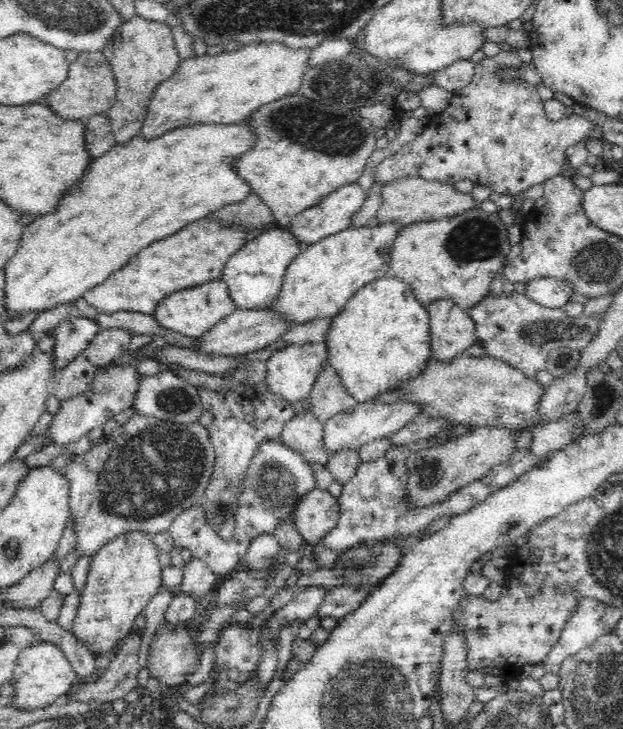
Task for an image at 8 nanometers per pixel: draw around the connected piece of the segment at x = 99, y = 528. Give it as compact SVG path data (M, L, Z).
M137 412L130 418L130 420L128 420L128 422L126 422L126 424L119 424L113 434L103 436L100 441L90 447L88 452L82 454L82 456L72 456L67 465L61 470L70 486L70 522L73 521L75 523L75 531L78 536L74 549L79 550L80 556L88 557L94 554L98 548L102 548L102 546L105 546L108 542L115 540L122 534L142 532L154 537L169 531L172 527L172 522L174 522L179 514L189 510L192 506L199 506L199 503L209 486L213 467L215 466L215 460L216 454L214 452L212 441L210 440L209 427L205 427L198 421L192 424L183 425L174 421L165 421L152 416L144 416Z

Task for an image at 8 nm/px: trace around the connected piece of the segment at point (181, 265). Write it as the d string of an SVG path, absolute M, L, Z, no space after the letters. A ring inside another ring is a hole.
M202 218L162 240L152 242L131 257L120 270L113 272L102 284L88 289L82 297L101 313L132 311L152 314L158 302L166 298L166 294L220 279L224 264L246 243L244 227L220 226L210 218Z

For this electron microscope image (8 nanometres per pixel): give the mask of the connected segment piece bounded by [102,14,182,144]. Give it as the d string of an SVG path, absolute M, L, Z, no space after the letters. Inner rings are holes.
M136 14L120 24L116 33L115 38L102 52L114 71L117 88L115 102L106 114L111 121L117 144L126 144L140 133L156 86L178 70L182 59L176 51L174 36L168 23L146 20Z

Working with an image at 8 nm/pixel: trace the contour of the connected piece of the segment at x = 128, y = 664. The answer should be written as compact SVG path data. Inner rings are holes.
M144 629L132 634L120 647L108 668L99 676L96 682L84 682L74 693L66 692L64 696L56 700L56 704L67 703L71 700L84 700L98 703L114 701L126 696L137 685L137 676L140 672L140 646L142 646L142 634Z

